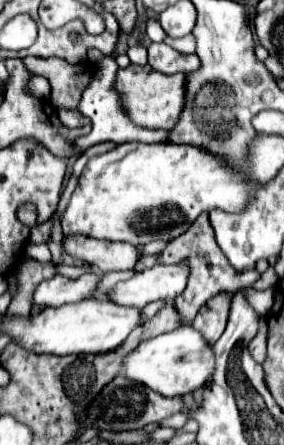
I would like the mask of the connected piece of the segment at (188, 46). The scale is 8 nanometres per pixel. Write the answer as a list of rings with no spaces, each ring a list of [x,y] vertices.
[[[189,34],[185,38],[179,38],[179,40],[167,38],[165,44],[169,44],[171,48],[175,48],[175,50],[179,50],[183,54],[195,54],[195,36],[193,34]]]

